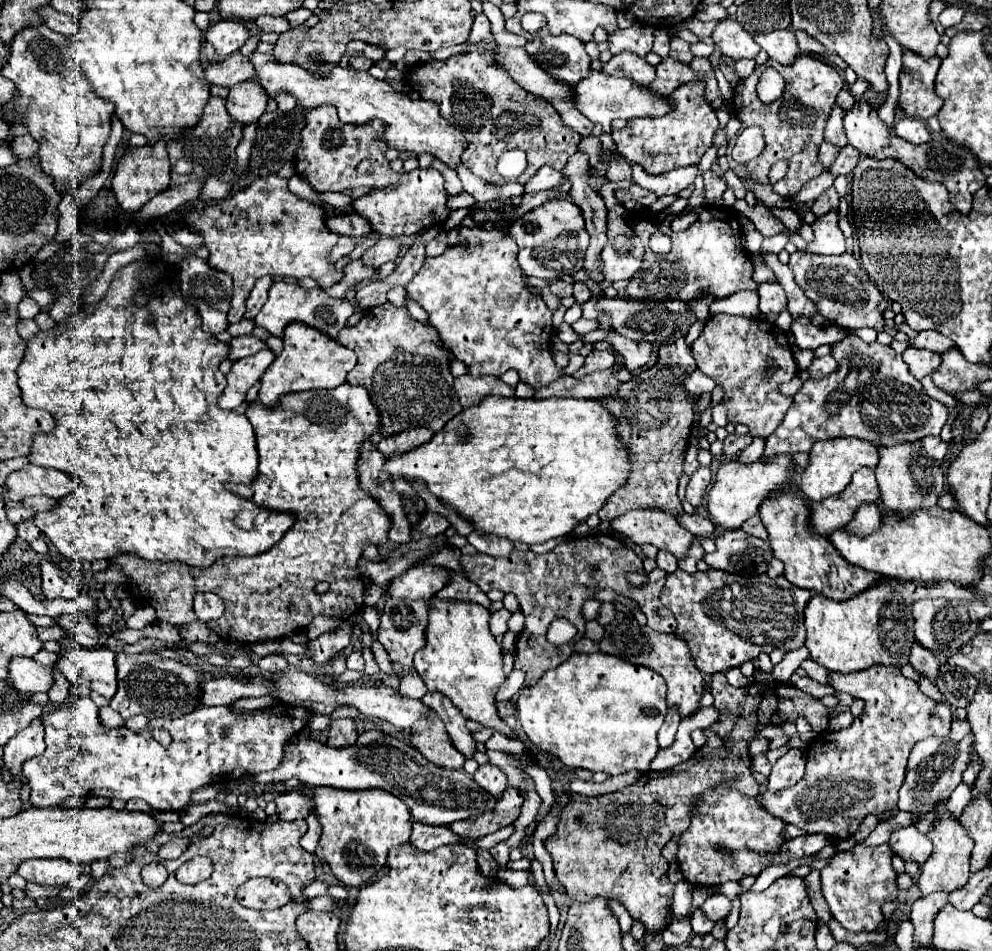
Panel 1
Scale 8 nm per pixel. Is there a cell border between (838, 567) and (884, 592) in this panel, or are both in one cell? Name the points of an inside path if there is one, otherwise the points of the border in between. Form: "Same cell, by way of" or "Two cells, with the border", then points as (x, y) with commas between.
Two cells, with the border (814, 594), (822, 595), (824, 598), (832, 599), (836, 602), (843, 602), (854, 599), (863, 591), (876, 587), (884, 580), (891, 579)

